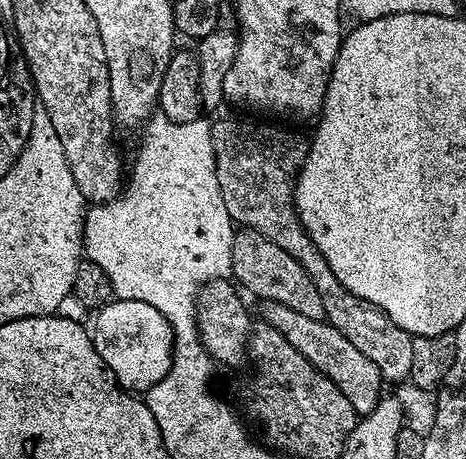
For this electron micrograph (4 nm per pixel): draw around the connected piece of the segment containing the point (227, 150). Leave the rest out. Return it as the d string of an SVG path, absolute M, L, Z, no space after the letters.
M219 121L211 125L217 179L221 199L225 199L225 211L229 211L236 226L265 235L265 239L277 243L281 251L289 251L289 255L305 267L305 275L313 279L313 287L317 287L321 303L325 303L326 324L341 331L361 355L367 356L377 371L381 371L384 382L406 382L413 371L413 337L397 327L389 315L365 303L365 299L357 299L353 291L345 291L345 287L337 283L337 275L333 275L325 255L317 251L317 243L309 239L299 221L294 203L295 179L307 157L308 138L294 133L291 130L294 128L279 123L267 124L271 125L258 125L255 121Z

